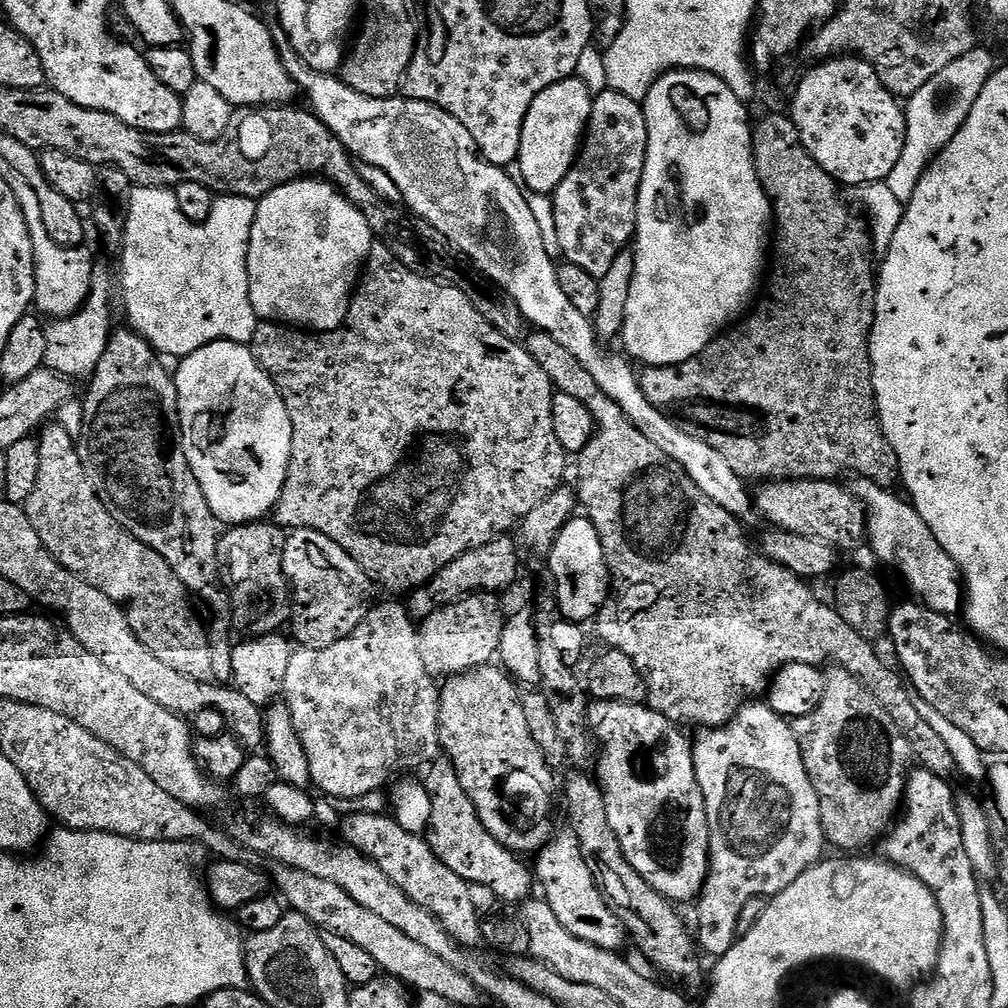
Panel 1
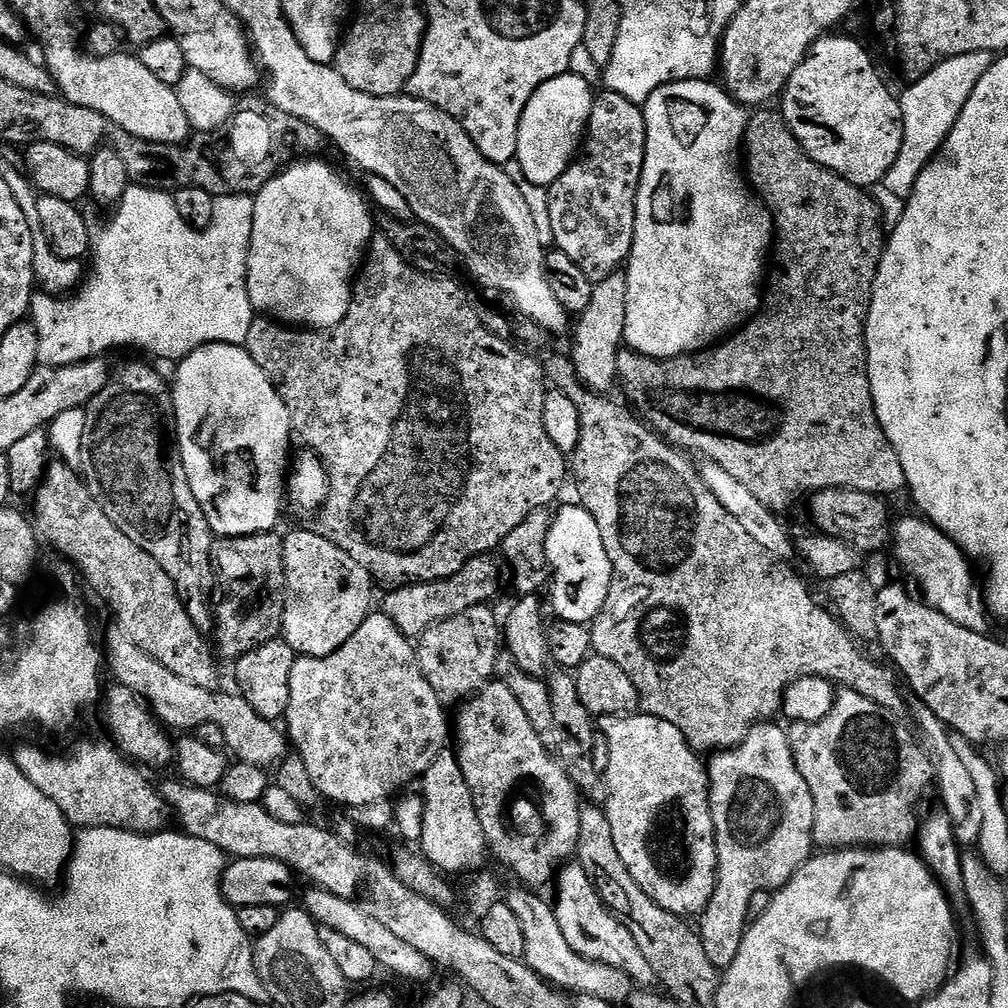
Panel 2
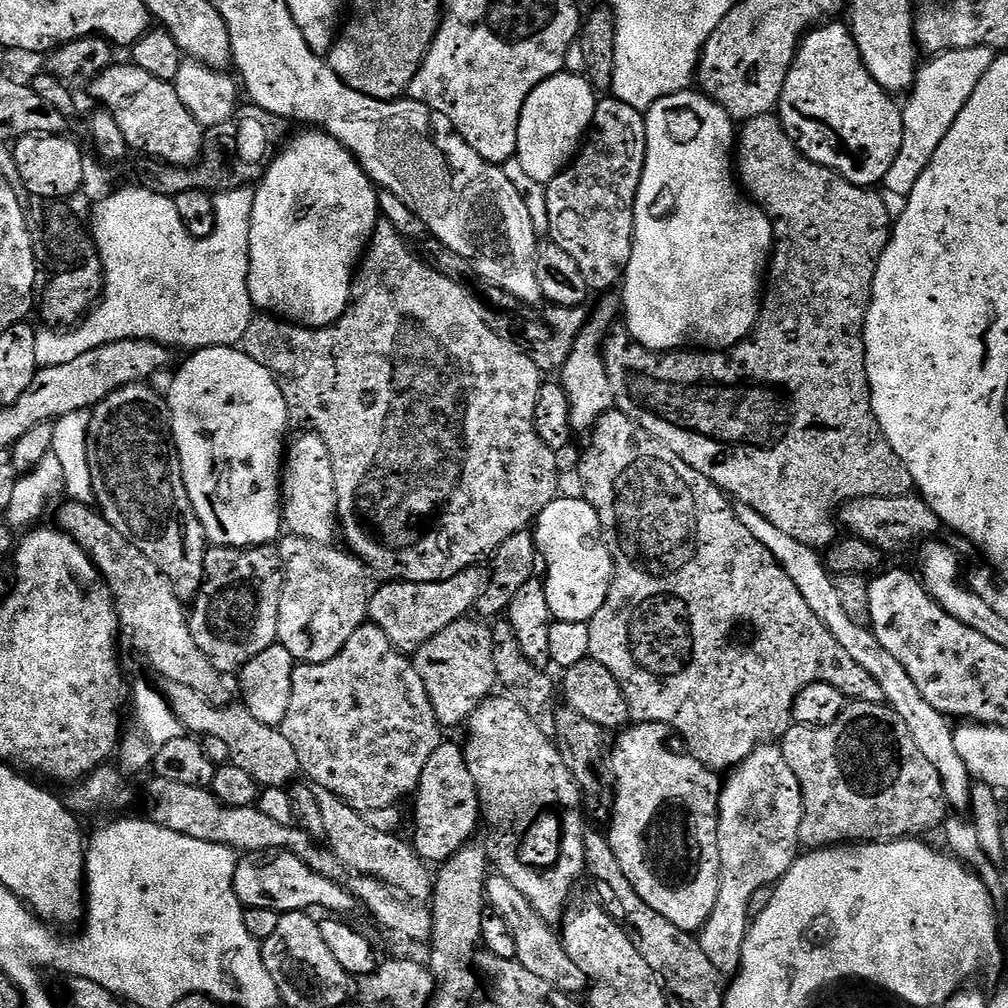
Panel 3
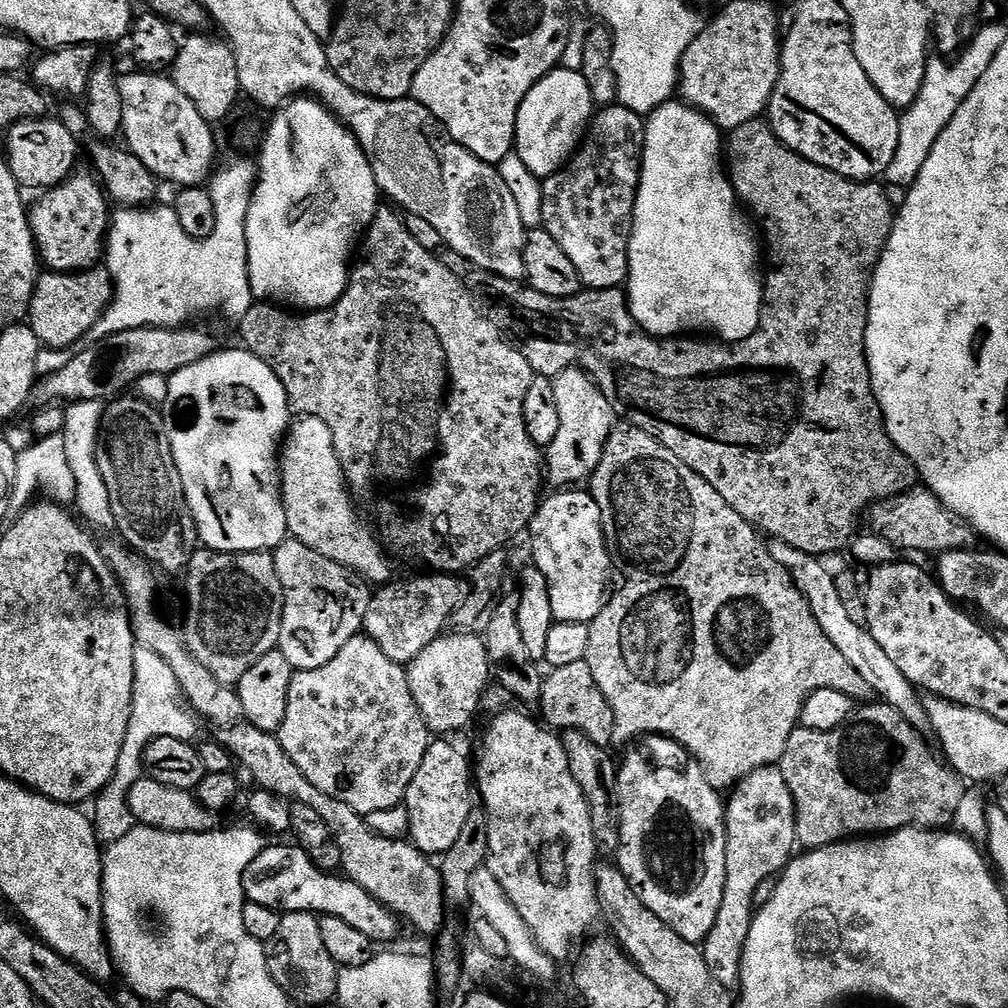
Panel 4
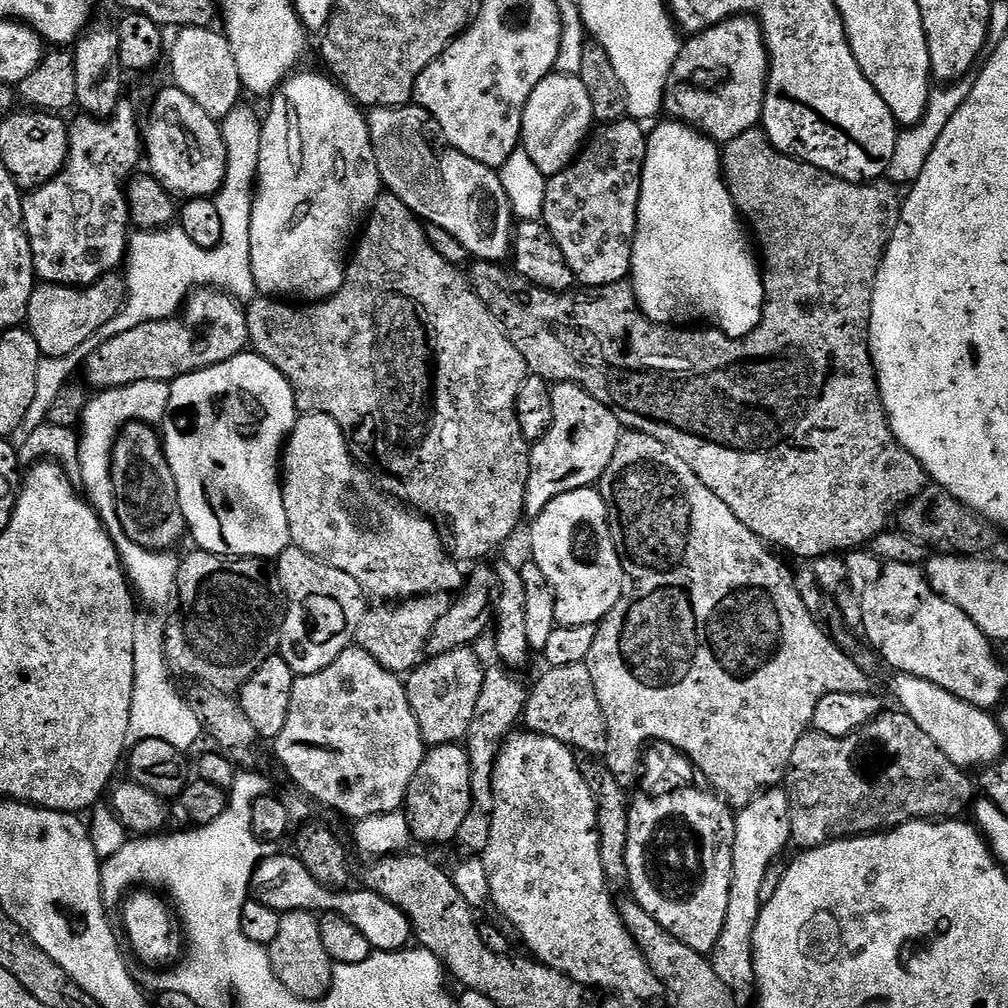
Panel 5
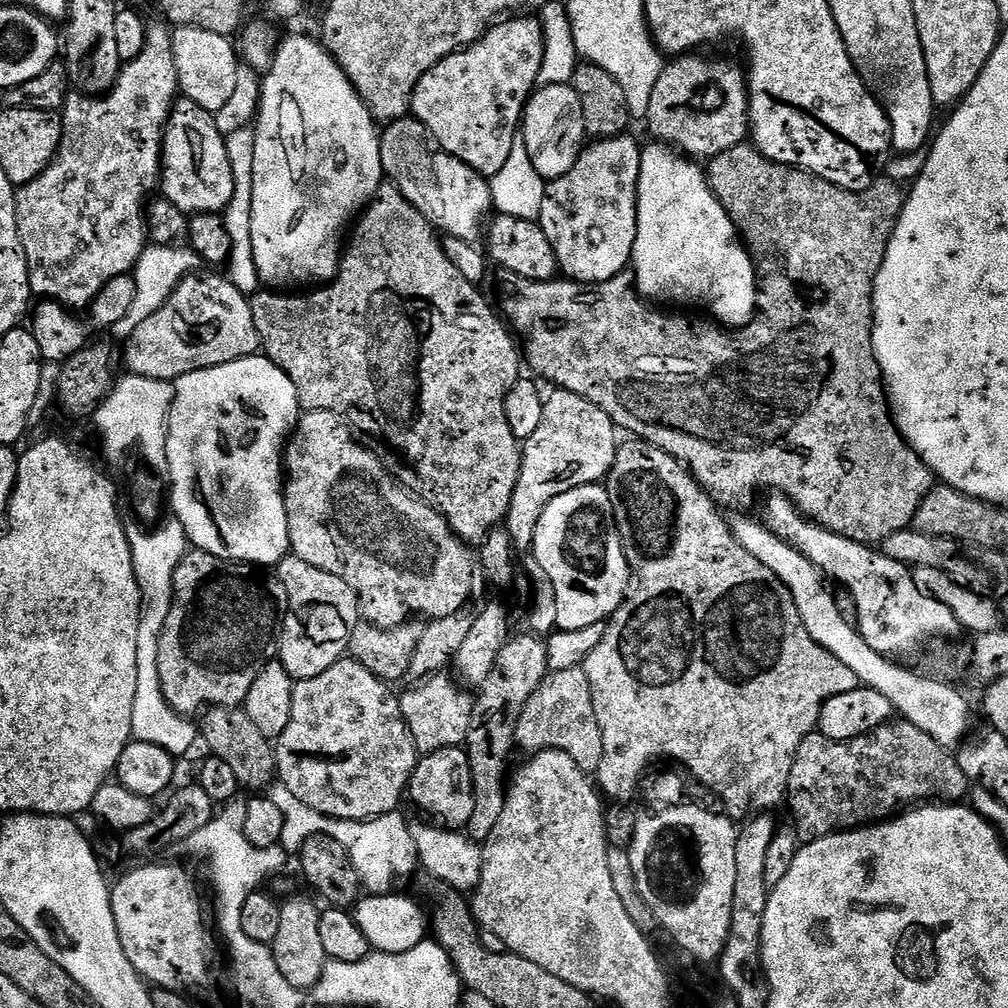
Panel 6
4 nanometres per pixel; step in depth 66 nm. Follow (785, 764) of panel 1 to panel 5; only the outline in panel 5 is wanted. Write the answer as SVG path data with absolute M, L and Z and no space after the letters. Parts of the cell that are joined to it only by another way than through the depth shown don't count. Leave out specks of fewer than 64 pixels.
M769 790L755 796L745 808L735 813L734 830L734 866L732 867L732 889L730 907L726 912L726 926L722 928L722 938L710 954L714 974L730 986L736 999L741 1002L751 1001L756 990L754 974L755 930L760 916L760 891L762 878L771 864L781 859L784 847L789 847L790 802L784 790Z

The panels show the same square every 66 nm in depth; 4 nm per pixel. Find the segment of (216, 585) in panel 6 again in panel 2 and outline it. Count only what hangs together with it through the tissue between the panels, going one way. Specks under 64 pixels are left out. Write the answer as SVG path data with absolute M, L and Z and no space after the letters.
M275 531L260 532L257 536L230 536L227 538L220 538L212 545L212 566L214 569L215 579L218 581L218 595L214 600L214 624L216 620L216 644L214 640L214 648L221 657L225 656L229 662L235 662L240 657L250 654L250 650L254 650L258 646L262 646L266 642L277 639L278 633L282 628L282 621L284 619L284 597L285 597L285 582L284 582L284 542L283 539Z

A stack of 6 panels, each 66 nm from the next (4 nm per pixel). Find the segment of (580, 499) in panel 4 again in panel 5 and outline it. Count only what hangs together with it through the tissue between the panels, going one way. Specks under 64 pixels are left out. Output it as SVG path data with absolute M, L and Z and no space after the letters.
M587 487L582 489L570 490L560 497L556 497L538 516L531 521L532 526L532 556L531 559L542 570L542 574L546 574L546 578L550 582L550 586L556 595L556 622L559 627L566 626L586 626L587 624L599 625L604 619L604 615L608 613L613 606L618 603L620 597L626 591L626 573L624 571L624 562L620 555L618 541L612 534L612 521L608 519L608 507L602 498L602 494L595 487Z

